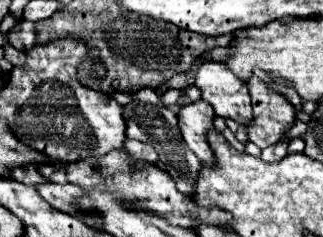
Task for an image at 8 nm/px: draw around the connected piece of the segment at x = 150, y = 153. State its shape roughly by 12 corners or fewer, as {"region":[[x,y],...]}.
{"region":[[126,142],[132,160],[158,164],[158,154],[150,144]]}

